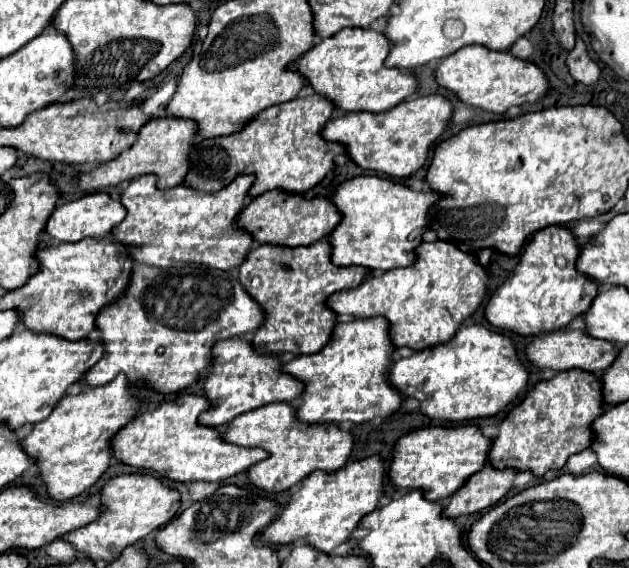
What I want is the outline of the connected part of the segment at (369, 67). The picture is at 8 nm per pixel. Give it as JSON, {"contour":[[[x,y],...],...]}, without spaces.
{"contour":[[[344,28],[342,32],[320,40],[294,66],[308,78],[310,86],[314,86],[318,94],[330,98],[336,108],[346,112],[386,112],[412,96],[420,86],[414,72],[388,68],[384,64],[386,54],[388,40],[384,40],[384,32]]]}

